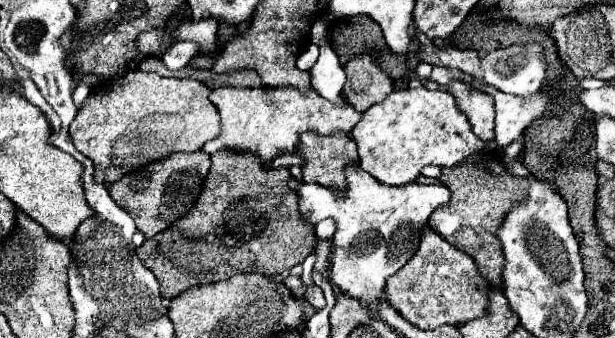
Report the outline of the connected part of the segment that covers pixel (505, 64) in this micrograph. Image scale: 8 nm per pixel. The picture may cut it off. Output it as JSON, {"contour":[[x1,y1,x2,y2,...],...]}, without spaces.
{"contour":[[529,42,529,44,513,44,509,48,493,50,481,60,481,70,483,70,483,80,485,84,507,92,507,94,517,94,517,96,531,96,535,94,545,78,545,68,547,62,543,60,543,46]]}

